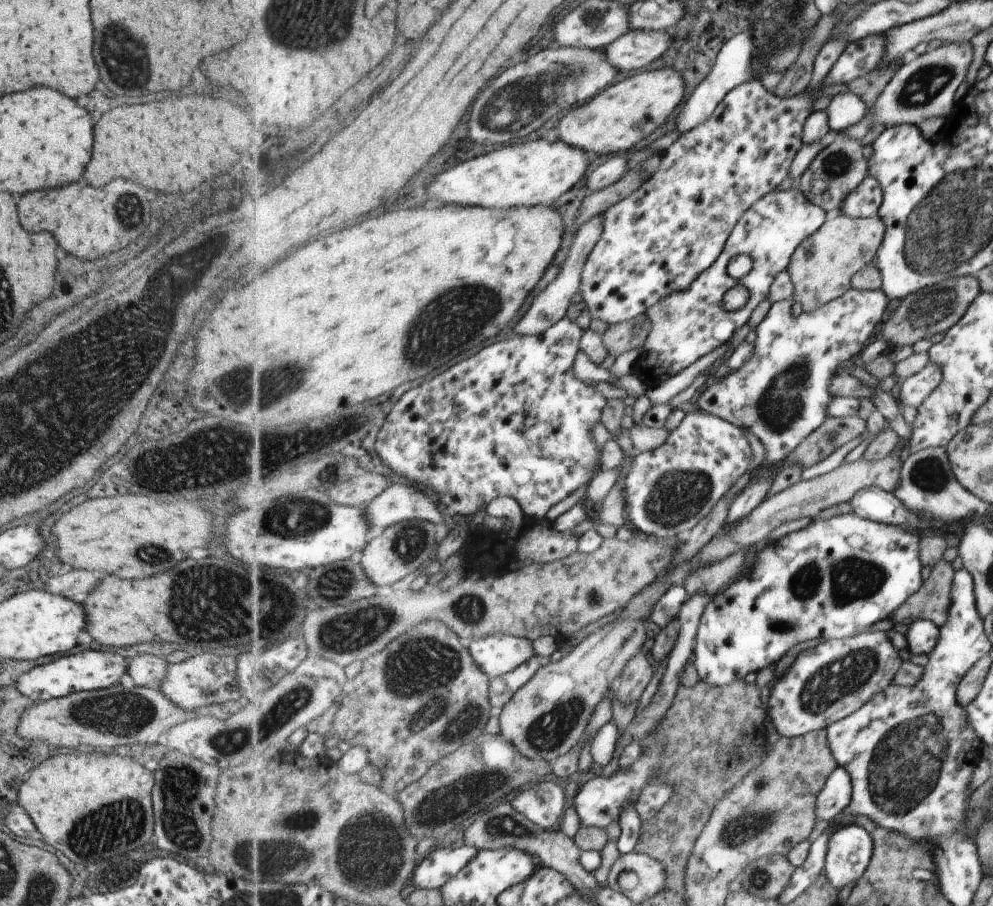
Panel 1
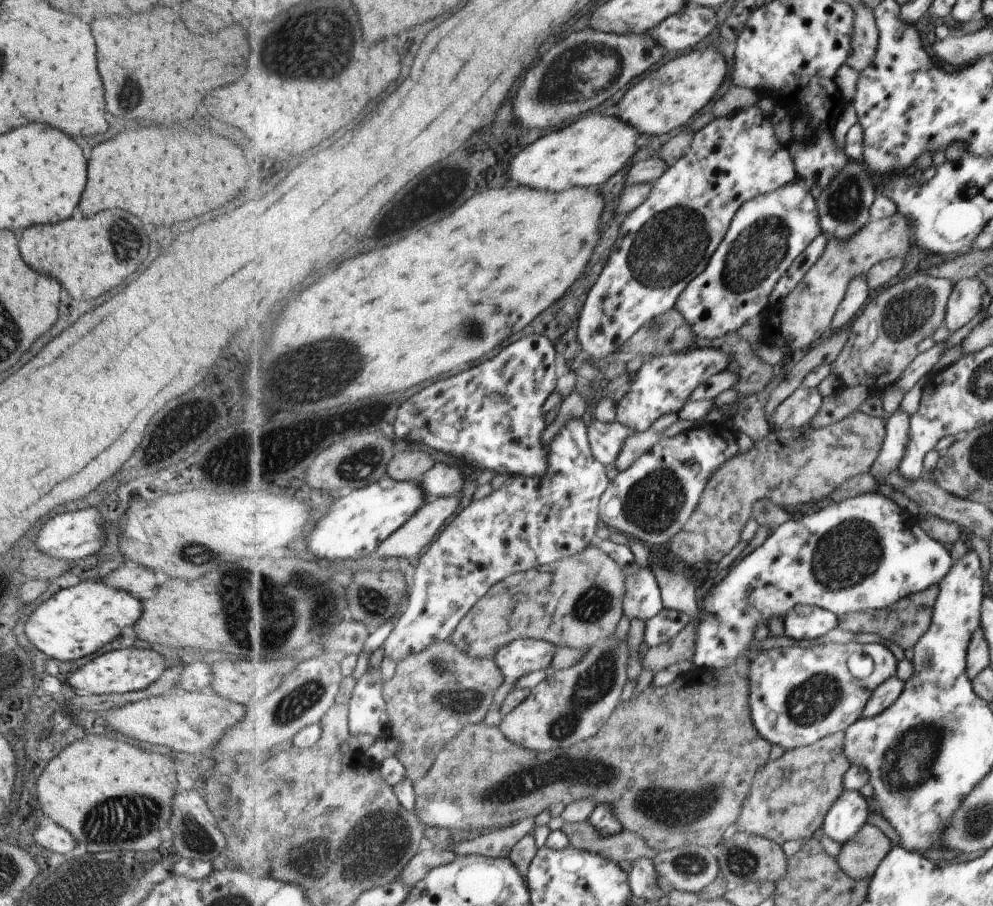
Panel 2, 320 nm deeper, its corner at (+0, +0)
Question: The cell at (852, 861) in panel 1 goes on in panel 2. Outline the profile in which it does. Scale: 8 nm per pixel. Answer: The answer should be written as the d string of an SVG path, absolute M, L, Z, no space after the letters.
M859 789L842 792L842 796L827 813L821 832L842 845L862 829L870 814L870 800Z

